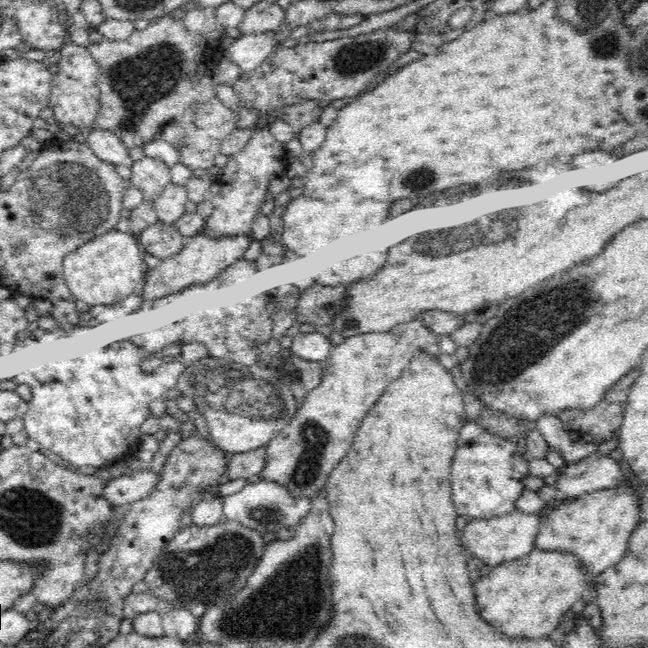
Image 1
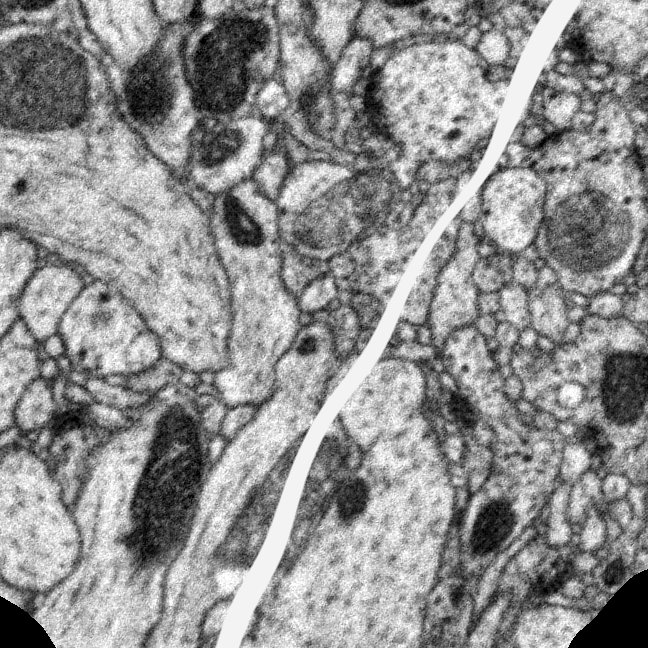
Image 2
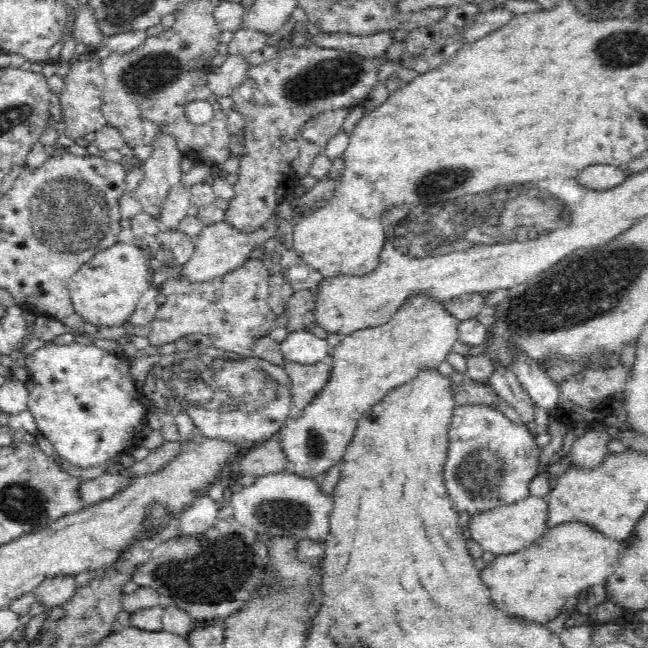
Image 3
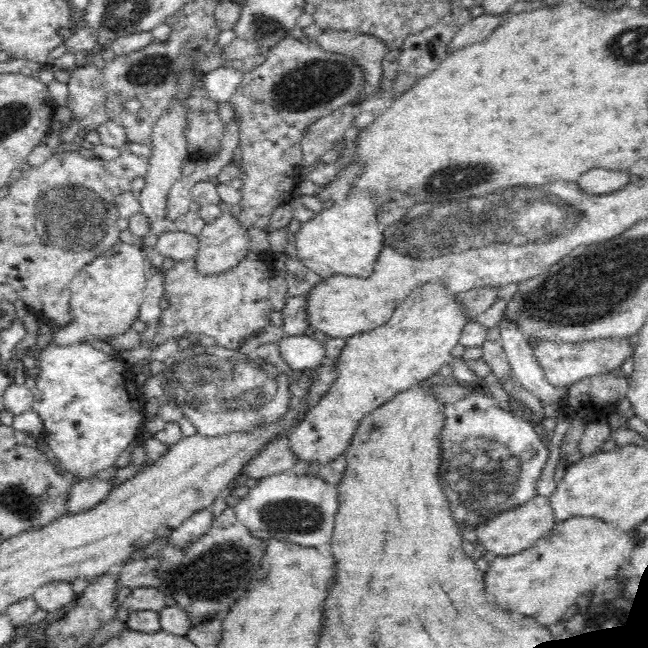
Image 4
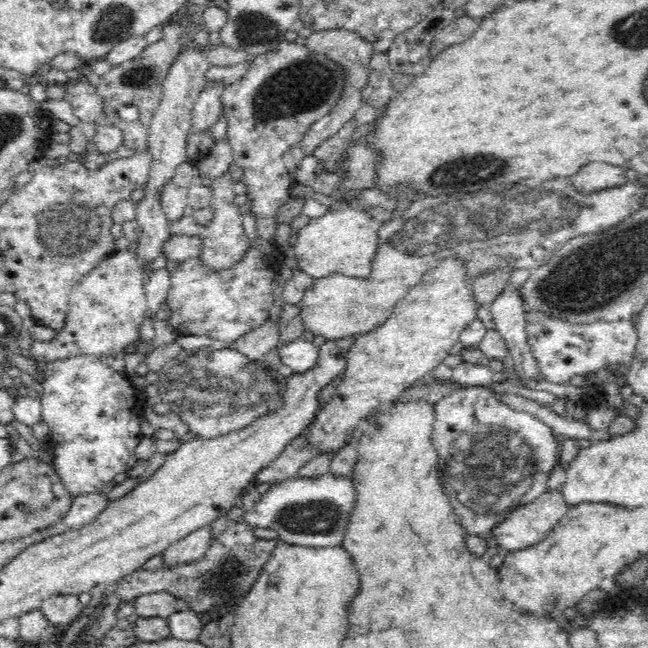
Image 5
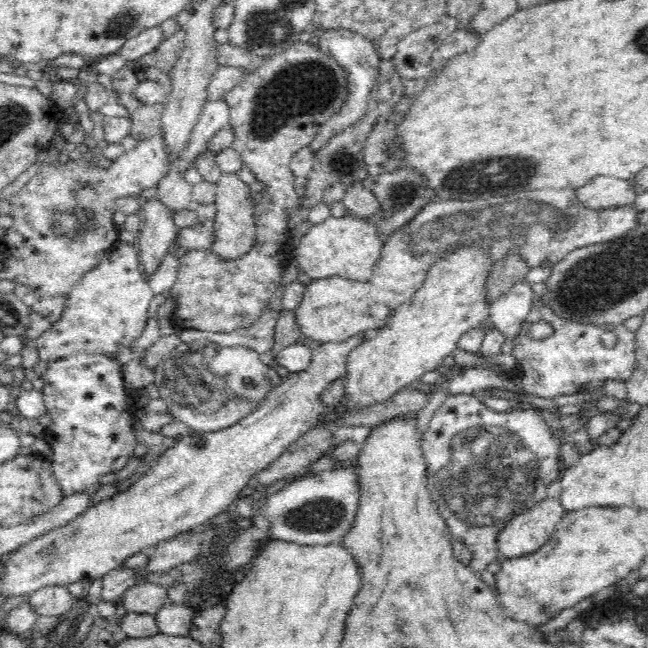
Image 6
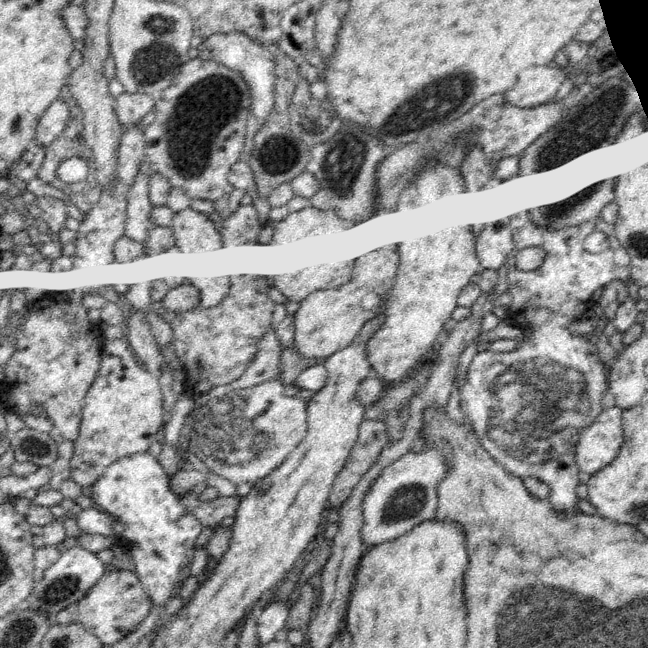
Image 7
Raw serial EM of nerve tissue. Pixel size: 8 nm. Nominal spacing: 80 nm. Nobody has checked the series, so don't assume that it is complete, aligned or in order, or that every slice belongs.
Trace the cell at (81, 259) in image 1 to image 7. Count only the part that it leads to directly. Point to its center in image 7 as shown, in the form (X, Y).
(124, 414)

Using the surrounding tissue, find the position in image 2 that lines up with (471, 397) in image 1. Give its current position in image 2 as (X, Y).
(171, 375)

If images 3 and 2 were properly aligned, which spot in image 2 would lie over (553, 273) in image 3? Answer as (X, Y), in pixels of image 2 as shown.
(186, 515)

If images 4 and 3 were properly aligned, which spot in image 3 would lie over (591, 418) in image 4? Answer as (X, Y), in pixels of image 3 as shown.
(591, 418)

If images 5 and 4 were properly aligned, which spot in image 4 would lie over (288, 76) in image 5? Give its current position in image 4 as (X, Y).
(297, 75)

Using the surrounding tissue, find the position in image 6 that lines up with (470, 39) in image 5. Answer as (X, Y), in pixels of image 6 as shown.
(480, 44)

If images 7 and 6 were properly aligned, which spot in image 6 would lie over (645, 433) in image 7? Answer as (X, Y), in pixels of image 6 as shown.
(579, 540)

